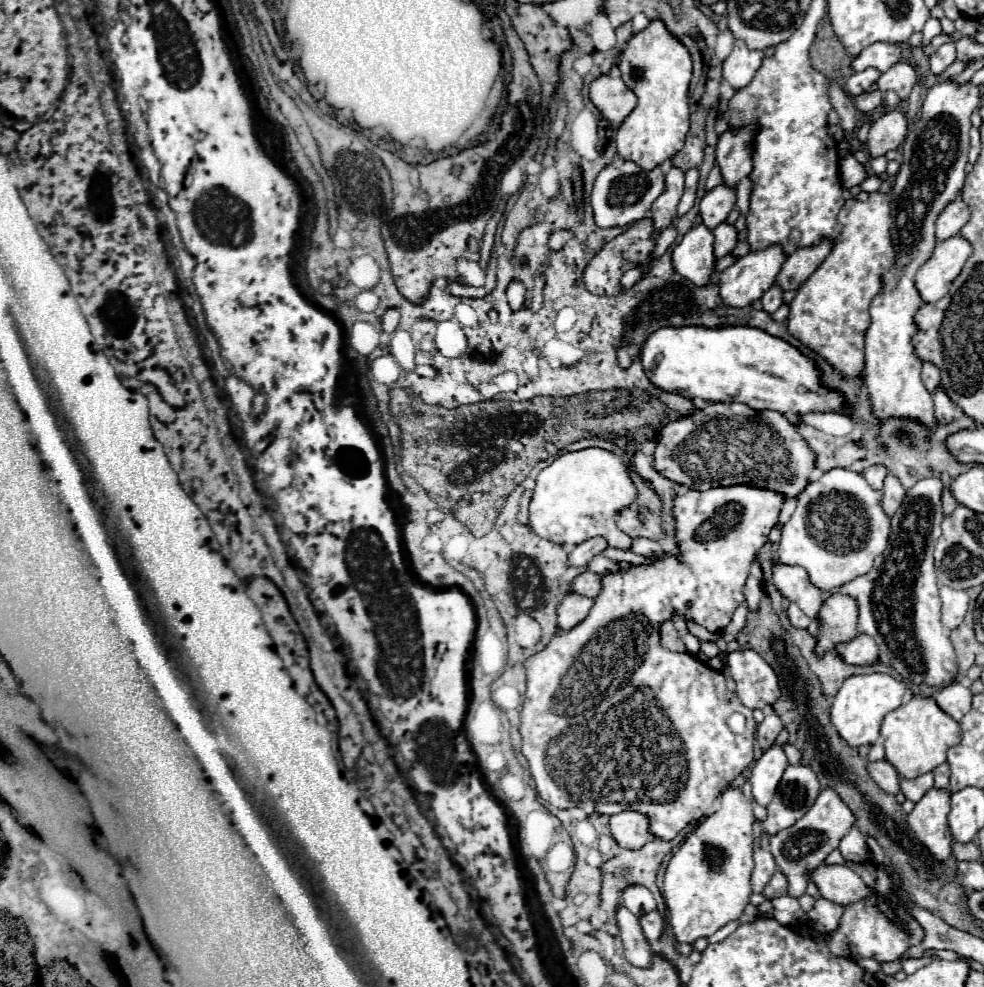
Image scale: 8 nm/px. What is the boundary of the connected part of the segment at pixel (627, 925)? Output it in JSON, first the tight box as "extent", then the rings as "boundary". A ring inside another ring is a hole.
{"extent":[616,904,652,968],"boundary":[[[620,904],[616,908],[616,920],[618,920],[626,960],[632,966],[648,968],[652,964],[652,948],[648,946],[648,940],[638,924],[638,918],[624,904]]]}

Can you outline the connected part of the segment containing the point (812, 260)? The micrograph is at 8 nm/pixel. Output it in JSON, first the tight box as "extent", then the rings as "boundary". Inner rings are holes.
{"extent":[774,240,832,290],"boundary":[[[822,240],[818,246],[812,248],[798,248],[794,254],[786,258],[774,284],[782,290],[796,290],[818,268],[818,264],[822,264],[830,250],[832,250],[830,240]]]}

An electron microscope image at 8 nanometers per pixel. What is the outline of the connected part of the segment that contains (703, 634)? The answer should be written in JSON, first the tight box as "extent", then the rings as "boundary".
{"extent":[688,622,716,642],"boundary":[[[688,622],[688,628],[690,628],[690,632],[698,638],[698,640],[708,640],[708,642],[716,642],[716,634],[712,634],[712,632],[708,632],[706,628],[702,628],[702,626],[698,626],[698,624],[694,624],[694,622]]]}

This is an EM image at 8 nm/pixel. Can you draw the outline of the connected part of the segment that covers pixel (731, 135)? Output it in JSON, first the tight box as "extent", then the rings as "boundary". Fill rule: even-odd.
{"extent":[716,126,756,188],"boundary":[[[754,126],[740,128],[736,132],[724,130],[716,144],[716,164],[720,168],[724,186],[736,188],[742,178],[752,172],[752,138],[756,134]]]}

